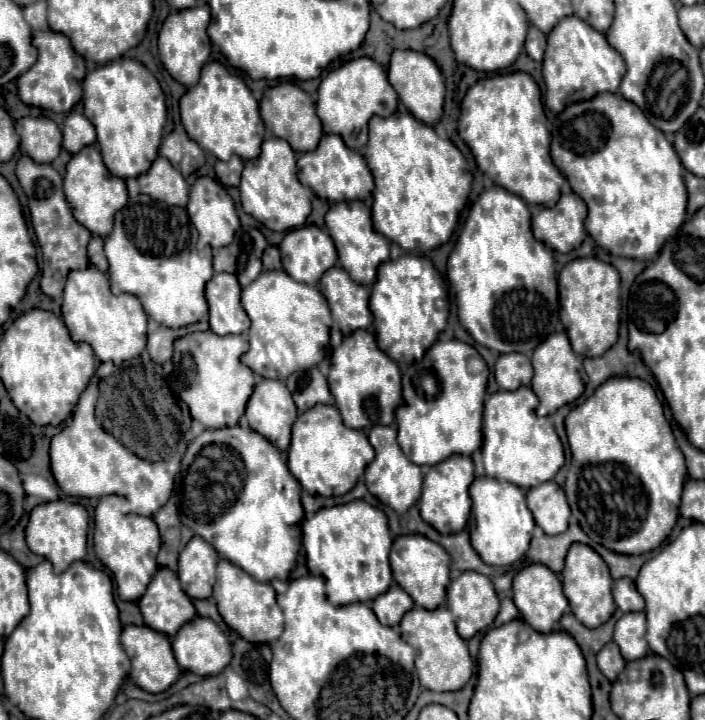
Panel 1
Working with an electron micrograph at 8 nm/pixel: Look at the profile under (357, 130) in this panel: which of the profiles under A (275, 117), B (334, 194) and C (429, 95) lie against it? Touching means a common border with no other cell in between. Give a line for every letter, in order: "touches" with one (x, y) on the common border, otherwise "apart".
A: touches (318, 116)
B: touches (343, 141)
C: touches (392, 86)

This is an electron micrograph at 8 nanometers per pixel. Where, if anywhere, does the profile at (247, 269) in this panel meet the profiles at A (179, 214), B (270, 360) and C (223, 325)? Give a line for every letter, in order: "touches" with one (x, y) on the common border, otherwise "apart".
A: touches (212, 261)
B: touches (254, 280)
C: touches (232, 275)

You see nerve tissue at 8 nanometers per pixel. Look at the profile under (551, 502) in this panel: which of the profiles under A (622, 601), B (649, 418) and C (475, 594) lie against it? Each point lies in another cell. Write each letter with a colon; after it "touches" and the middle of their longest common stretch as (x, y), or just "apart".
A: apart
B: touches (567, 502)
C: apart

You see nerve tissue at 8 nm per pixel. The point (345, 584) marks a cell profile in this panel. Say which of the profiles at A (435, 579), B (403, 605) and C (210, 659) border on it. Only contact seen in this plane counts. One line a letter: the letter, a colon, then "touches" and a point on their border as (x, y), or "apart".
A: touches (388, 559)
B: touches (382, 592)
C: apart

